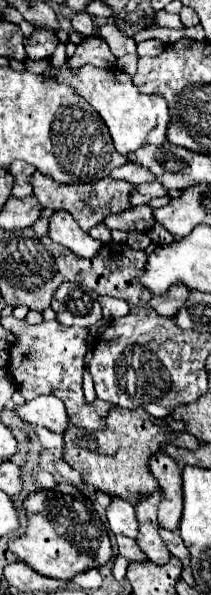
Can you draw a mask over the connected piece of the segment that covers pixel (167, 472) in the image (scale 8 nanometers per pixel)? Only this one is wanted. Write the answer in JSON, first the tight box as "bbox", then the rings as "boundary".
{"bbox":[149,450,183,532],"boundary":[[[159,450],[155,456],[149,458],[149,470],[159,482],[161,488],[161,502],[157,508],[157,520],[161,528],[177,532],[179,516],[183,512],[183,490],[181,490],[181,468],[167,456],[163,450]]]}

